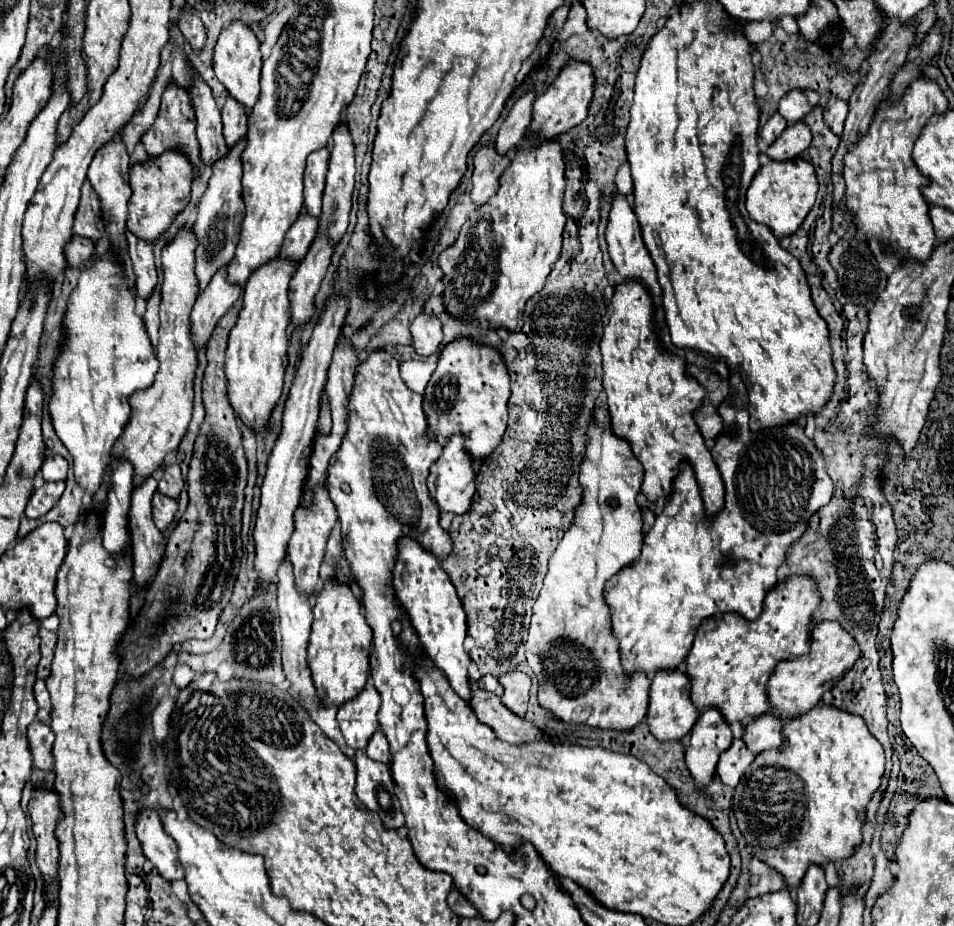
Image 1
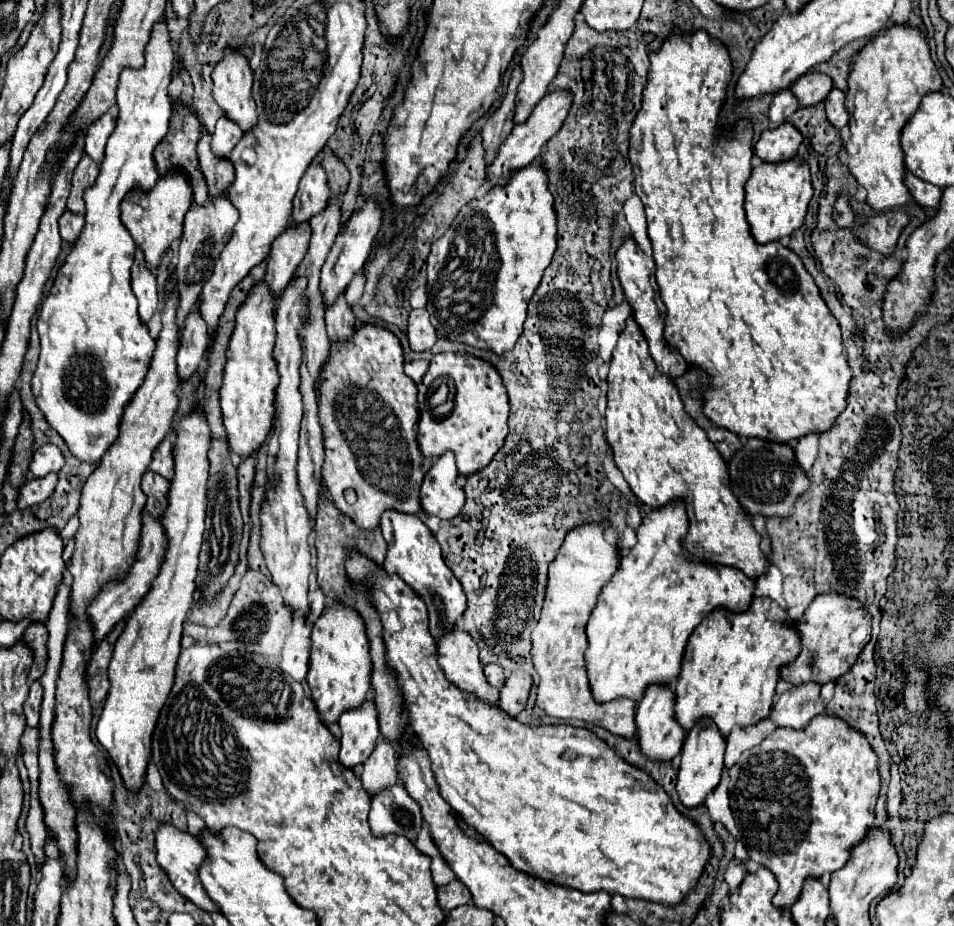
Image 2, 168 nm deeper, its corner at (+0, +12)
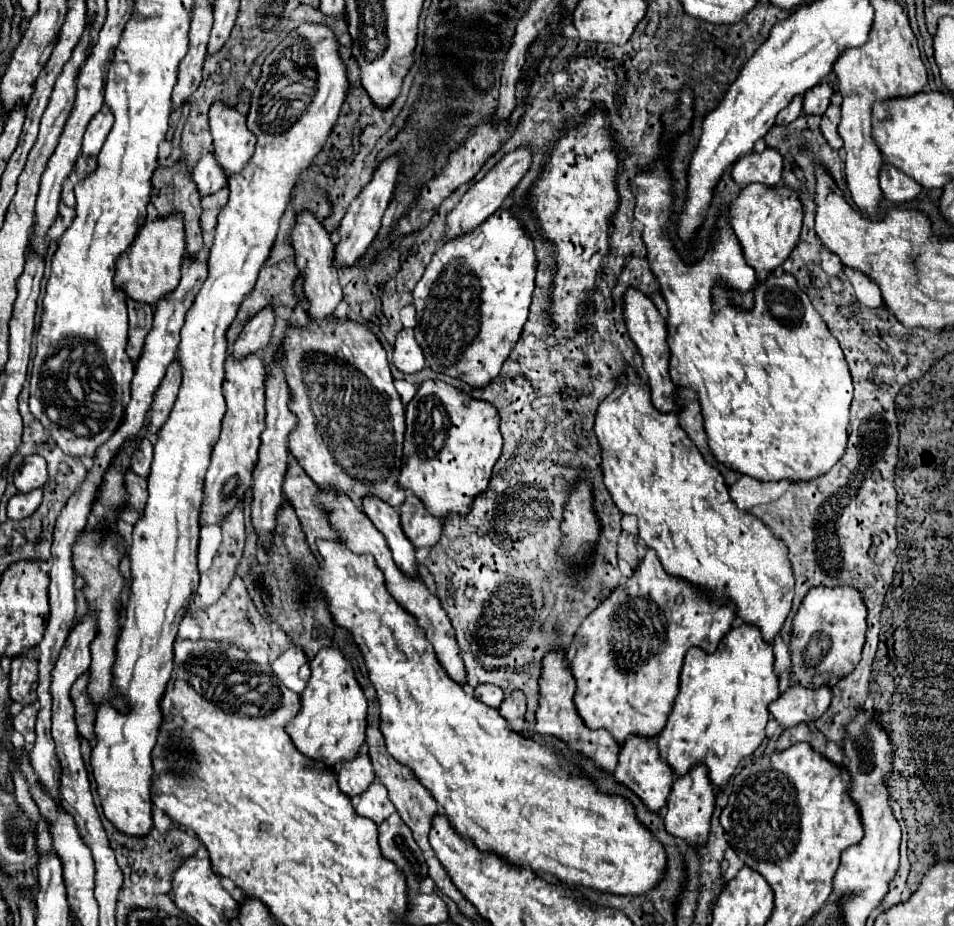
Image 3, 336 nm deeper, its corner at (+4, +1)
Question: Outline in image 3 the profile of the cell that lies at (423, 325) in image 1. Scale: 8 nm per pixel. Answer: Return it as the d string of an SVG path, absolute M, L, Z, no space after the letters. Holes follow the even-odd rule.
M404 328L396 338L394 366L404 374L414 374L424 368L424 354L422 348L416 344L412 328Z

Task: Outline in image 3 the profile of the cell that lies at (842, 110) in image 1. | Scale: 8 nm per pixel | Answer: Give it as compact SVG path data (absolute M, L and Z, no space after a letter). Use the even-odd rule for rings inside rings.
M830 104L828 110L822 114L822 122L820 122L820 130L824 134L824 138L828 140L828 144L836 150L842 148L842 140L838 134L838 122L840 122L840 106L838 104Z

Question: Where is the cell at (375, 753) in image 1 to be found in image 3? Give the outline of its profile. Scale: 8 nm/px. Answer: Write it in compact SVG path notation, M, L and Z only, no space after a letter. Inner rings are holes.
M374 780L360 796L352 796L352 806L360 816L366 816L376 824L380 824L394 812L394 804L390 802L384 784L380 784L378 780Z

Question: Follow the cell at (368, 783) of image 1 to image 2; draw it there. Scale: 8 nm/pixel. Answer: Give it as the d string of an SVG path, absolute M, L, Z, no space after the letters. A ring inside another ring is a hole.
M394 785L392 789L372 797L370 825L376 835L402 835L416 843L416 837L422 829L420 805L412 801L404 787Z

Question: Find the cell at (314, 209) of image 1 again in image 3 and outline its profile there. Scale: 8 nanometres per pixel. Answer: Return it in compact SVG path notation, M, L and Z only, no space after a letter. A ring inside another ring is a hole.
M300 210L296 214L296 224L292 230L292 248L294 248L294 258L298 270L306 276L304 282L304 294L308 300L308 312L312 314L314 320L332 320L336 306L342 300L342 288L338 284L338 272L332 266L334 258L334 244L330 240L330 232L322 226L322 222L310 212L310 210Z

